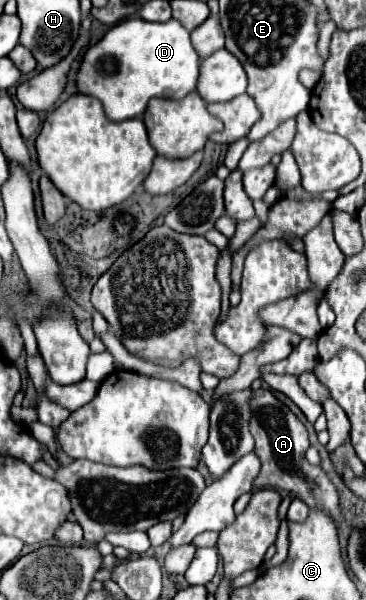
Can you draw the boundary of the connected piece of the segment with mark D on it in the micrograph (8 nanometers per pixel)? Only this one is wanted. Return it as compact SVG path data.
M126 19L114 25L96 45L92 45L76 73L78 93L96 97L106 117L112 121L142 117L152 97L182 99L196 89L200 57L190 43L190 33L176 21L150 23Z

